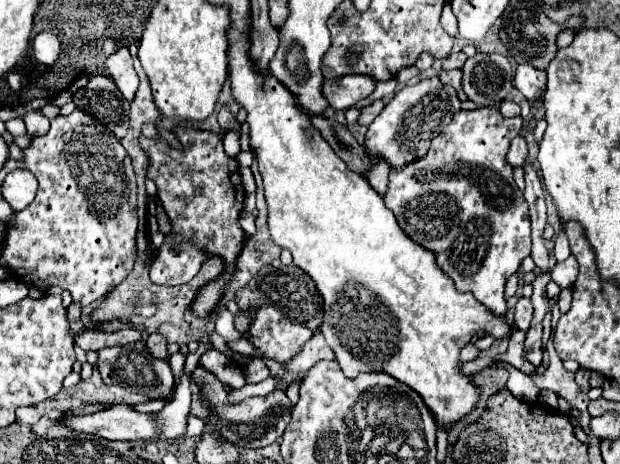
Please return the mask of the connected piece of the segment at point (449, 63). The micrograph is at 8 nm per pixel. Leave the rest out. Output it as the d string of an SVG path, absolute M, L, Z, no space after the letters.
M456 52L456 54L450 54L442 60L442 70L454 70L454 68L460 68L464 62L466 62L466 54L464 52Z

